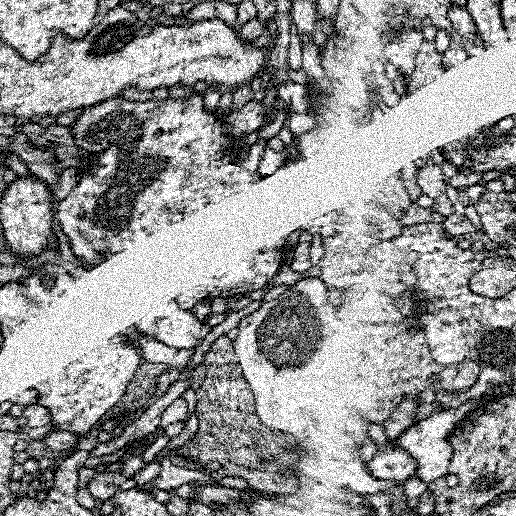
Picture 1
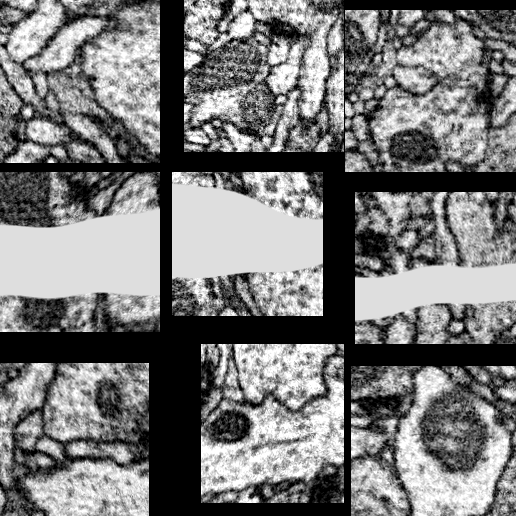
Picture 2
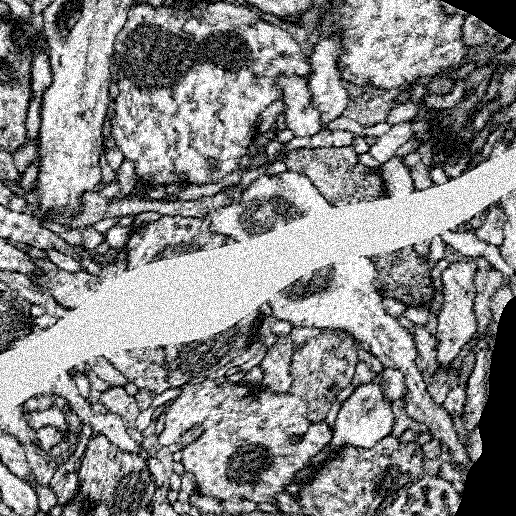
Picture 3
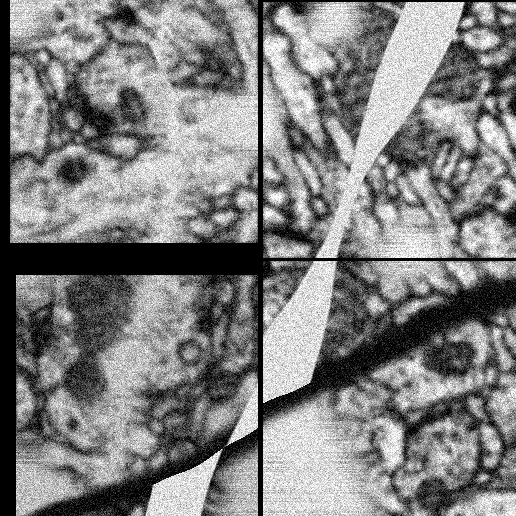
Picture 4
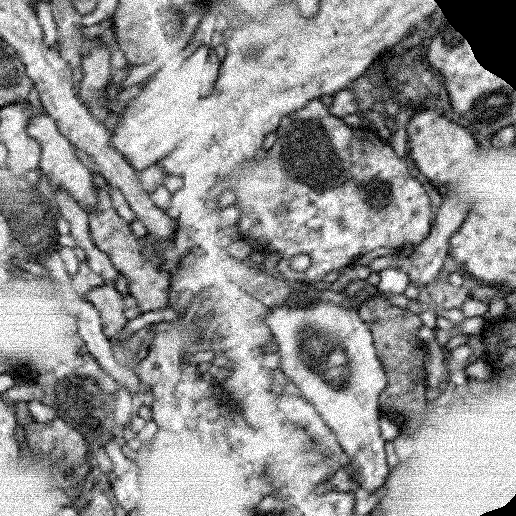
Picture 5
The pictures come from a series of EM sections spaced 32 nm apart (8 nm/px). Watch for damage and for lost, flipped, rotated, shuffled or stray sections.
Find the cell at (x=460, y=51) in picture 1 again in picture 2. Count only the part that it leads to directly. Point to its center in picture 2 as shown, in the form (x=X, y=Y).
(x=194, y=136)

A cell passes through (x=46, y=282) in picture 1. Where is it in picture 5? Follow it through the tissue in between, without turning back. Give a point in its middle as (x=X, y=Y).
(x=510, y=238)

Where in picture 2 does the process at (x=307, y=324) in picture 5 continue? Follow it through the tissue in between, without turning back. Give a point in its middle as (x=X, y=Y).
(x=453, y=449)

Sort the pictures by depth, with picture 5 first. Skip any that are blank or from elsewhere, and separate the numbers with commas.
5, 4, 3, 2, 1

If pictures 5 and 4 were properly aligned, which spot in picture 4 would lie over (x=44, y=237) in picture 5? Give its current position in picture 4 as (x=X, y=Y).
(x=404, y=151)

